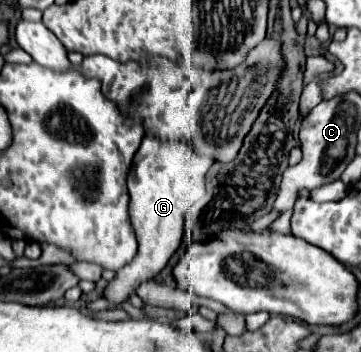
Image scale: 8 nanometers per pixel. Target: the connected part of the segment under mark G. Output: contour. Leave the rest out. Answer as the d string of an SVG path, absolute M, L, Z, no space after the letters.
M144 137L140 149L134 155L134 163L128 175L130 207L134 231L138 231L138 257L126 269L120 269L116 279L106 287L106 297L114 303L126 301L134 287L150 277L156 277L178 251L184 239L184 215L188 207L198 201L206 191L206 173L214 165L214 157L196 153L186 141L158 141Z

